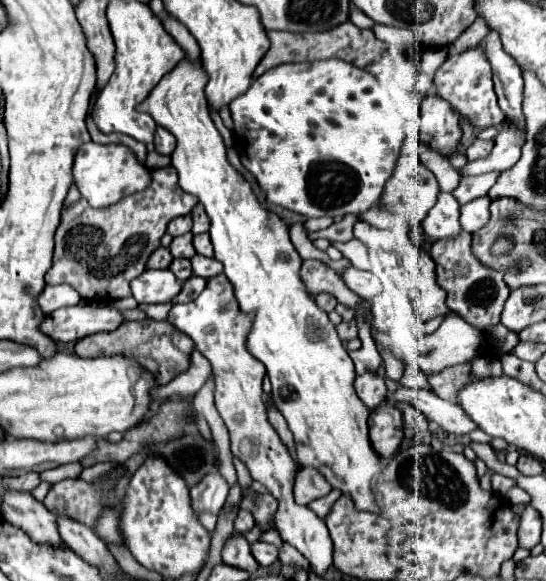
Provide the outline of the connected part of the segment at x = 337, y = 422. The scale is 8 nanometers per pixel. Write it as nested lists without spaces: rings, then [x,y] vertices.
[[[187,56],[153,88],[149,100],[145,102],[145,110],[153,116],[153,120],[169,130],[177,138],[177,148],[171,154],[171,166],[179,174],[179,186],[195,194],[199,202],[205,206],[207,216],[211,218],[211,242],[215,248],[215,258],[225,266],[225,276],[231,280],[235,288],[235,298],[243,312],[251,312],[255,316],[249,338],[247,350],[259,358],[267,374],[271,378],[271,398],[279,412],[285,416],[289,430],[293,432],[295,452],[299,466],[315,468],[333,488],[341,490],[343,494],[351,496],[355,508],[365,512],[381,512],[375,500],[375,484],[379,484],[381,472],[381,458],[373,452],[369,444],[369,408],[359,400],[353,390],[355,380],[355,366],[343,348],[335,326],[329,322],[327,314],[317,308],[313,294],[305,288],[299,278],[301,256],[293,248],[289,240],[289,226],[275,214],[265,210],[257,196],[251,190],[251,184],[231,166],[227,160],[227,148],[223,144],[221,134],[217,132],[205,98],[205,84],[209,76],[205,76],[201,60],[189,60]]]

